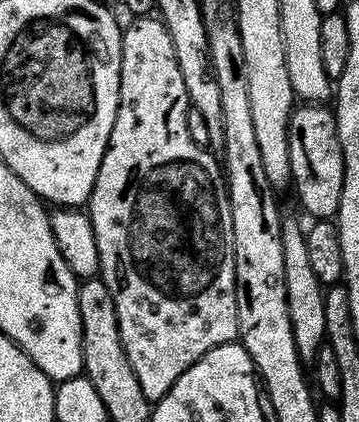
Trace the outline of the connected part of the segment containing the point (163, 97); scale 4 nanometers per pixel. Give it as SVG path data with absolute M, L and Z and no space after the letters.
M137 16L130 26L121 32L121 75L119 76L119 104L115 124L99 172L95 176L93 191L87 203L87 213L95 228L95 244L99 244L100 277L111 288L111 300L115 300L115 312L119 320L119 336L123 340L123 352L135 368L135 377L139 379L139 388L151 404L156 404L179 376L199 360L211 348L227 344L238 337L237 332L237 281L235 280L235 256L233 255L233 221L229 207L229 191L223 177L223 166L206 147L191 140L187 132L187 112L190 110L187 88L183 85L183 76L179 73L179 60L175 60L175 44L171 44L171 32L167 32L165 23L157 16Z

